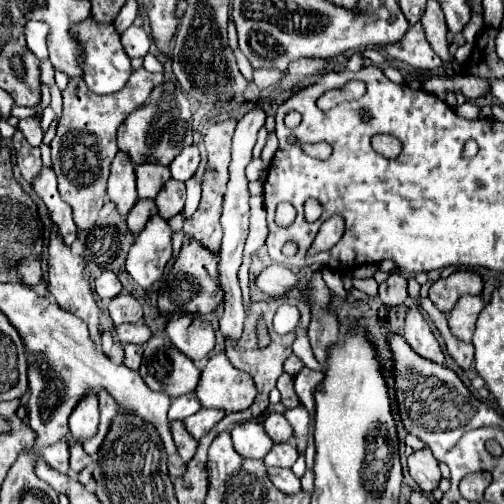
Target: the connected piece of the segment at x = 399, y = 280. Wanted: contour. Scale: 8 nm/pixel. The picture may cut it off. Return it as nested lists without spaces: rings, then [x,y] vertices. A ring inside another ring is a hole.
[[[390,272],[390,276],[380,284],[380,300],[386,306],[400,306],[408,300],[406,278],[400,272]]]

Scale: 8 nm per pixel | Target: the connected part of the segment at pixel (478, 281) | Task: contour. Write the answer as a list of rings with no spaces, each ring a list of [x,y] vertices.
[[[460,270],[448,278],[440,278],[432,284],[428,298],[442,312],[450,312],[462,294],[482,294],[484,282],[478,272]]]

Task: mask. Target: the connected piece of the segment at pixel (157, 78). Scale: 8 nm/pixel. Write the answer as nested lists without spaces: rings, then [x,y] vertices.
[[[144,68],[134,70],[128,84],[116,92],[98,96],[90,92],[82,78],[70,78],[64,96],[64,114],[58,122],[56,136],[50,144],[54,172],[58,176],[58,192],[62,200],[72,206],[74,222],[78,230],[90,230],[98,218],[100,208],[106,200],[106,180],[110,174],[110,164],[118,152],[116,130],[128,118],[130,112],[144,106],[152,88],[164,82],[162,74],[150,74]]]

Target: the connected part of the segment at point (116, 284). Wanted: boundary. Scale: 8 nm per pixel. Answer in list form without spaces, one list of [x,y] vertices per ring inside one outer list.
[[[104,270],[104,272],[94,280],[94,290],[96,290],[96,294],[100,296],[102,302],[110,302],[114,296],[120,294],[122,284],[120,284],[120,280],[118,280],[118,276],[116,276],[114,272]]]

